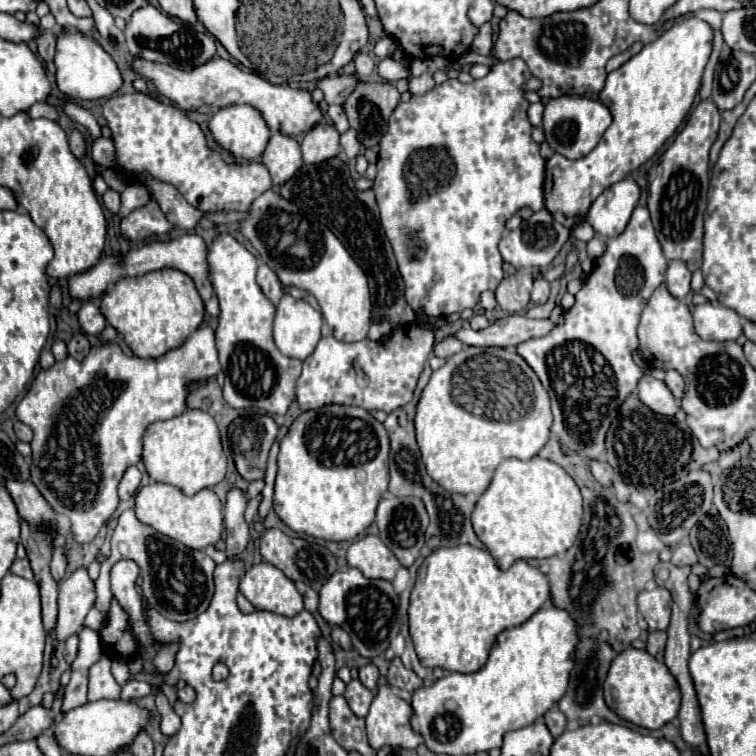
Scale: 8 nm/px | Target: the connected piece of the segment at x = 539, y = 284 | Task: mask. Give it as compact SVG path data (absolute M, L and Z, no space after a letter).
M536 276L534 280L534 288L532 288L532 302L534 304L544 304L550 296L550 284L546 278L542 276Z

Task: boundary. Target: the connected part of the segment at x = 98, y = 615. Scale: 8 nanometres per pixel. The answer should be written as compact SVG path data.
M92 608L92 610L88 612L88 616L86 616L84 624L86 624L88 628L92 628L92 630L100 632L100 628L102 628L102 624L104 624L104 614L102 614L102 612L98 612L96 608Z

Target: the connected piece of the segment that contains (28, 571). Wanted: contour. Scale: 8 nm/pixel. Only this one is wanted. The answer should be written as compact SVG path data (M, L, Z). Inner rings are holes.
M24 558L24 560L14 560L14 564L10 566L10 572L12 574L16 574L16 576L22 576L22 578L26 578L26 580L34 580L34 574L32 574L32 568L30 568L30 564L28 564L28 558Z

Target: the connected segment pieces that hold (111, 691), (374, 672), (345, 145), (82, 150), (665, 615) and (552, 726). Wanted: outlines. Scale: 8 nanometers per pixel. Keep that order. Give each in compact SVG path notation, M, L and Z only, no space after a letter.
M102 656L98 664L90 668L90 684L88 684L88 702L94 700L118 700L120 698L120 686L110 674L110 658Z
M366 664L366 666L362 666L360 670L358 670L358 678L360 678L360 682L368 688L368 690L372 690L372 692L376 692L376 686L378 686L378 668L374 666L374 664Z
M350 128L346 134L342 134L340 144L342 144L342 150L346 152L348 158L356 158L356 156L358 156L358 152L360 152L360 144L358 144L358 136L354 128Z
M72 130L72 134L68 136L70 138L70 150L74 156L78 158L86 158L86 144L84 144L84 138L78 130Z
M654 588L638 594L638 610L648 622L650 630L666 630L672 614L672 596L666 588Z
M554 706L554 708L550 708L546 714L544 714L544 722L546 722L546 726L548 726L548 730L550 730L550 734L554 736L554 738L558 738L562 732L564 732L564 728L566 728L566 716Z

